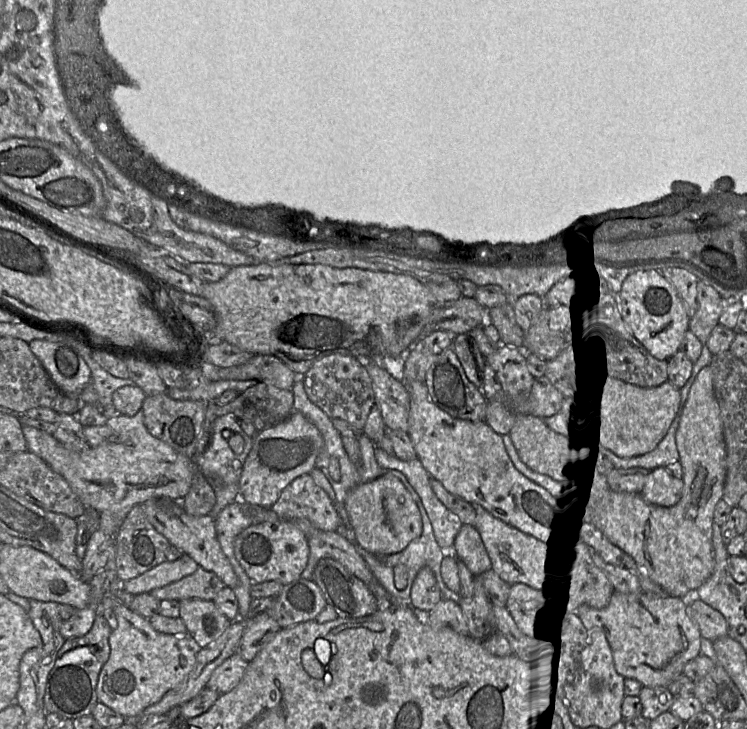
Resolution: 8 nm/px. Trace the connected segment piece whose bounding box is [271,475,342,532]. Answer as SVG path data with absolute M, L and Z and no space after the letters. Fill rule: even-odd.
M311 475L295 479L284 489L271 510L280 519L306 519L319 530L342 532L342 522L337 509Z

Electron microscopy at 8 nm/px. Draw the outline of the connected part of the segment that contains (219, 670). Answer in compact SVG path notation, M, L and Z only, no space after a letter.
M233 653L212 672L206 687L219 694L230 691L243 678L248 664L240 655Z

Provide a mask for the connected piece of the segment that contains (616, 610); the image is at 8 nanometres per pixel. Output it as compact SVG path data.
M643 591L635 594L613 592L607 606L602 609L583 608L577 619L589 632L604 632L612 652L615 670L625 680L636 680L642 687L667 687L682 674L688 662L702 654L702 636L698 625L687 613L687 599L671 596L661 598Z

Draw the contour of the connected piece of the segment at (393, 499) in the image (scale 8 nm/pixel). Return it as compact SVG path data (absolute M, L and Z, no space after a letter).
M391 472L355 486L348 492L343 504L357 544L371 554L387 556L399 553L422 534L419 508L401 480Z

